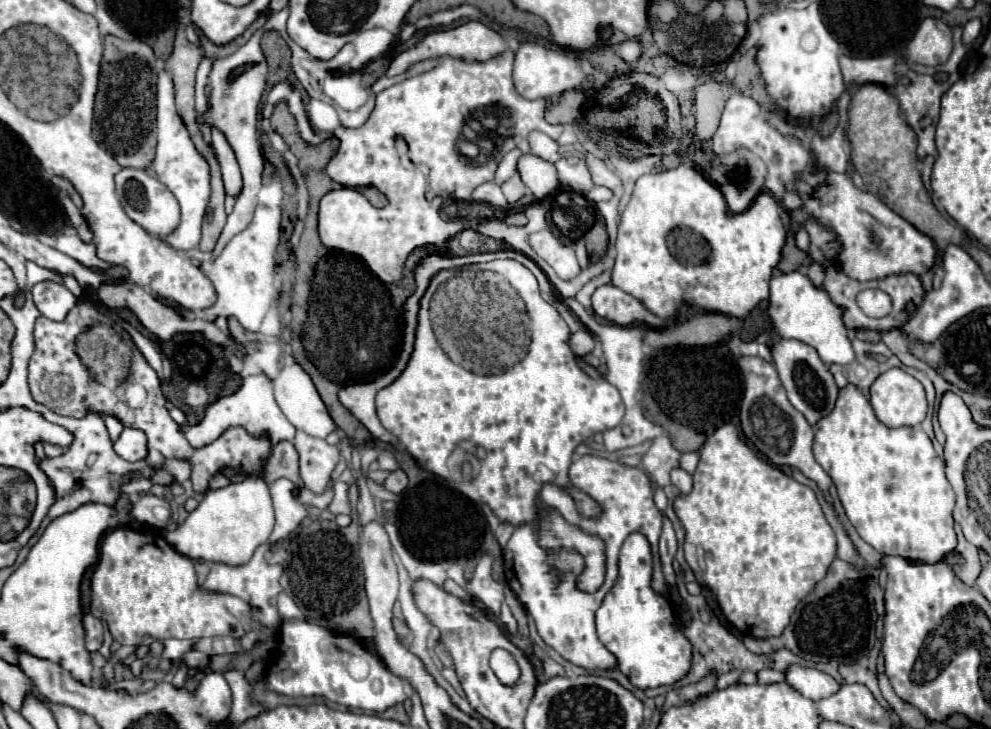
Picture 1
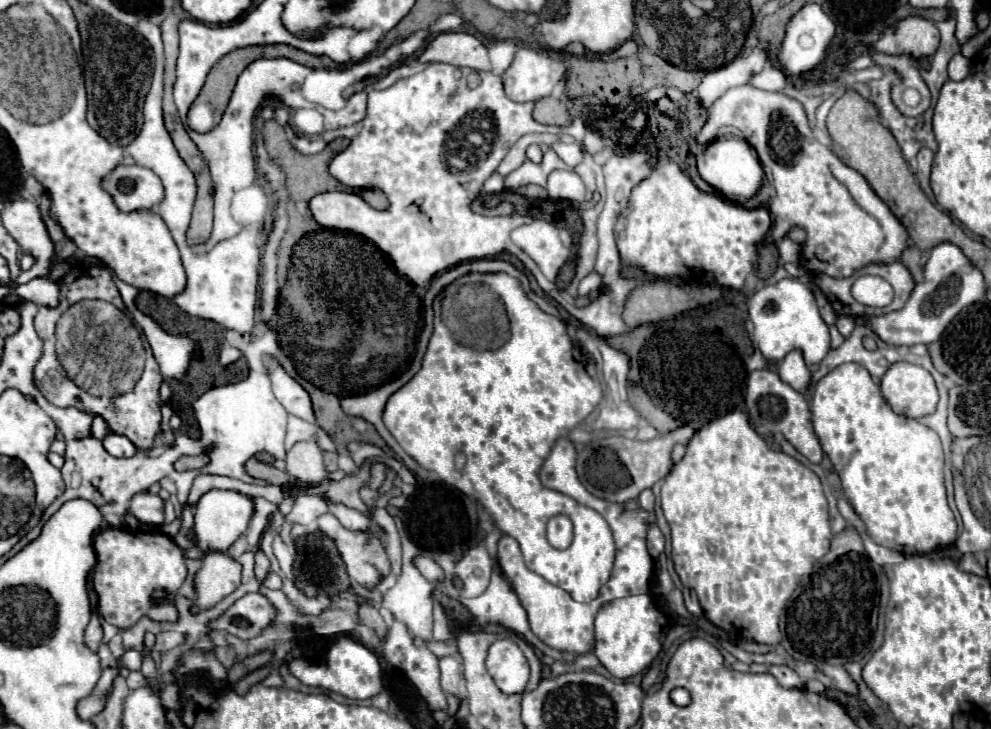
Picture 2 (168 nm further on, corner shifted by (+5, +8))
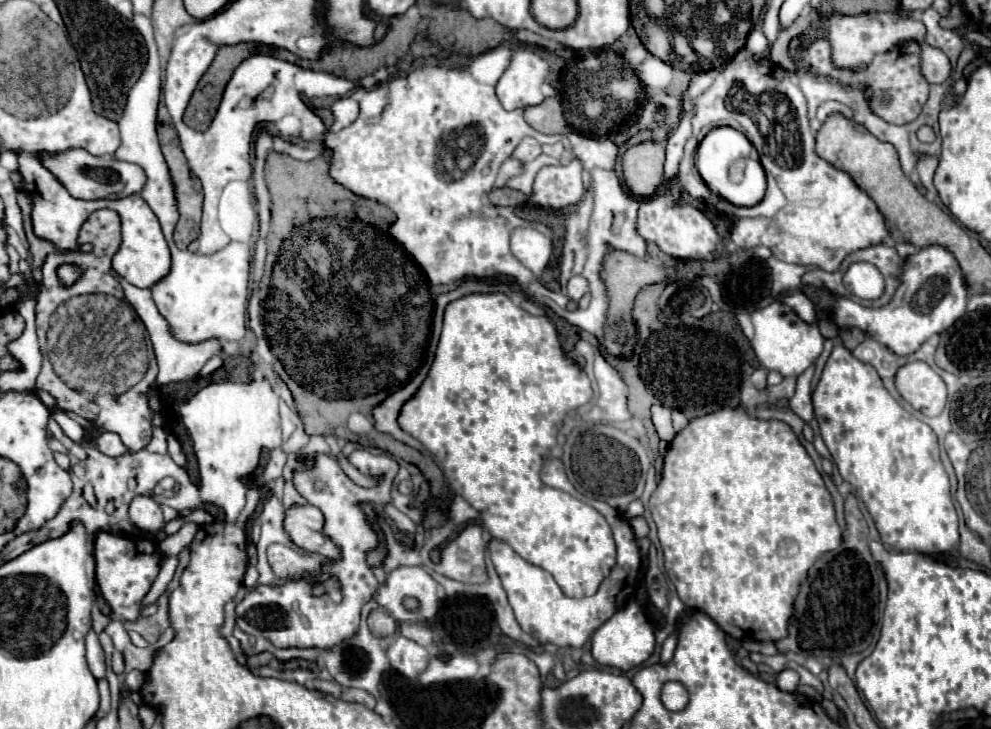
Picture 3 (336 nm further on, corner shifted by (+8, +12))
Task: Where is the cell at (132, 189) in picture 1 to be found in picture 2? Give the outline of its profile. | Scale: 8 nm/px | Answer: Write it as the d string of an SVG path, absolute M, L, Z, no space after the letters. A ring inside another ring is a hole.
M116 166L104 188L112 194L116 206L122 212L138 212L138 210L152 210L160 200L164 200L164 184L160 178L142 166Z

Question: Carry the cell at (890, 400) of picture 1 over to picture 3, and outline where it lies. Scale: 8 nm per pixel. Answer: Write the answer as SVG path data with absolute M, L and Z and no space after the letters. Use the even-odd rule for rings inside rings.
M909 362L895 376L899 394L925 416L939 416L947 404L947 386L925 362Z

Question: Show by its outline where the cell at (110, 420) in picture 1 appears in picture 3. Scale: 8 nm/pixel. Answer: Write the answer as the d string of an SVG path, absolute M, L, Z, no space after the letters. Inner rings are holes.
M51 410L51 416L57 420L57 424L63 428L63 432L65 432L73 442L81 442L85 430L83 430L75 420L71 420L67 414L63 414L63 410Z

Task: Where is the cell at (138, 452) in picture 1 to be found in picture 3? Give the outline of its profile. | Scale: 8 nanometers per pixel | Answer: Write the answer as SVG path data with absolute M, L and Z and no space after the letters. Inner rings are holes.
M103 432L99 438L97 438L97 448L107 454L107 456L121 456L127 452L127 448L121 444L121 438L113 432Z

